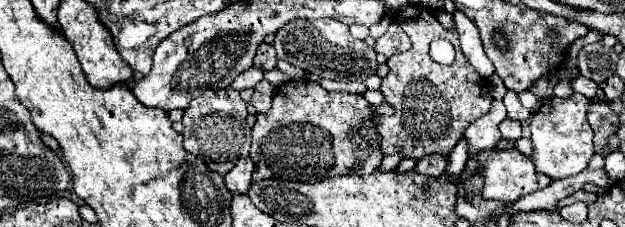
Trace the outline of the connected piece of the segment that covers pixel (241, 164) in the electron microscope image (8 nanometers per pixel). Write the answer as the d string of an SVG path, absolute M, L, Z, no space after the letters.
M250 158L238 160L236 166L224 176L228 190L230 192L246 192L252 182L252 170L254 170L254 164Z

